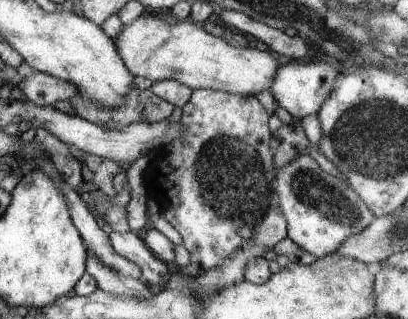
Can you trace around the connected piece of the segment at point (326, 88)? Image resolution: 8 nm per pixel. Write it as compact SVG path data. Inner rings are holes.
M294 60L286 65L281 65L276 70L269 90L280 107L284 107L293 118L302 119L307 115L317 113L321 105L328 99L338 74L334 65L326 61Z

